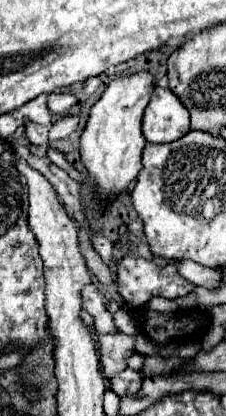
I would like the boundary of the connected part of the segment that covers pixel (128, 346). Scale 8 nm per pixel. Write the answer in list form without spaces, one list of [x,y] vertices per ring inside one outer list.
[[[123,332],[119,334],[96,333],[95,336],[103,372],[107,376],[121,372],[121,368],[125,368],[125,360],[133,354],[133,338]]]

